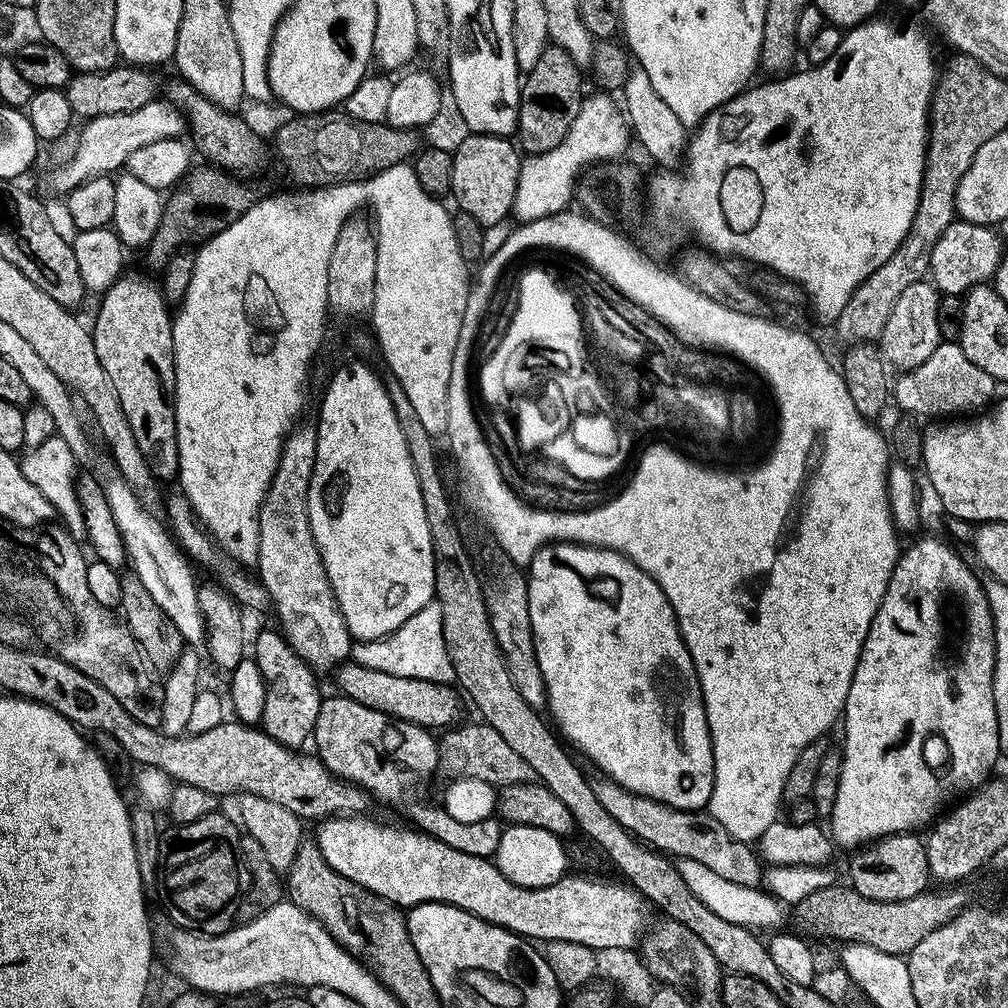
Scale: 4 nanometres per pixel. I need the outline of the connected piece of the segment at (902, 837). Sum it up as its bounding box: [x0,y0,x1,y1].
[848,833,931,901]

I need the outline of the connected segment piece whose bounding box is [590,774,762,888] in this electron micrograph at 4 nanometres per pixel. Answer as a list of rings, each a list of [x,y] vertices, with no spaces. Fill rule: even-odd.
[[[603,774],[591,777],[590,783],[594,790],[594,798],[602,802],[606,814],[610,814],[627,832],[637,839],[661,851],[672,858],[685,856],[694,858],[694,862],[702,862],[702,866],[714,870],[721,878],[730,878],[730,882],[738,882],[738,886],[757,887],[762,880],[762,860],[754,851],[751,843],[734,838],[722,822],[713,818],[707,810],[689,810],[672,808],[657,800],[628,792],[618,782],[614,782]]]

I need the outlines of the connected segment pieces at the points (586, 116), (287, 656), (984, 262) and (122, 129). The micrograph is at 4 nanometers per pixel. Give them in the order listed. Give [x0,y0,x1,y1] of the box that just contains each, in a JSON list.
[[511,95,630,222],[254,628,322,749],[929,218,1004,296],[52,98,186,194]]

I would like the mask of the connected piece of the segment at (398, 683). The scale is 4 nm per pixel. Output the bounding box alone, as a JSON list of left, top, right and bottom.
[332,660,460,730]

